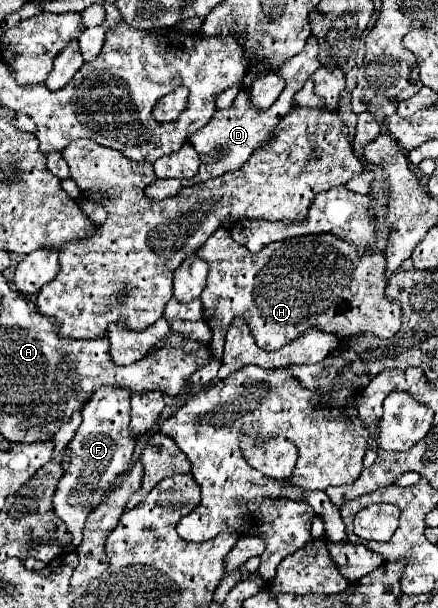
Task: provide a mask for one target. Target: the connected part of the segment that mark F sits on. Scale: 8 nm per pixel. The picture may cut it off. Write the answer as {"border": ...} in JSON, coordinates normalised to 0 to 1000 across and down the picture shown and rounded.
{"border":[[[224,637],[205,663],[192,666],[187,686],[192,692],[155,732],[164,752],[146,758],[146,781],[123,811],[123,840],[164,880],[151,903],[187,893],[196,847],[233,824],[233,814],[260,801],[265,785],[297,771],[311,735],[306,715],[297,715],[297,643],[279,643],[279,637]]]}

